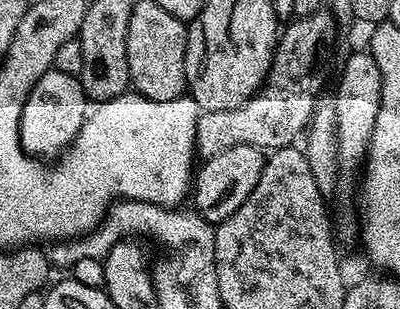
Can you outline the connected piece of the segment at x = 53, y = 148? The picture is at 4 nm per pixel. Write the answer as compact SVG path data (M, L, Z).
M54 69L44 70L43 76L33 85L29 97L23 106L21 121L19 122L19 140L24 151L35 156L40 161L58 160L60 154L70 147L71 142L77 137L81 125L89 114L89 100L83 91L83 86L76 76L69 73L61 73Z

